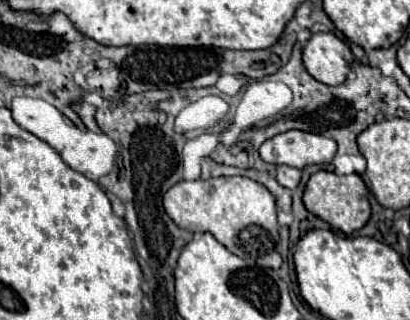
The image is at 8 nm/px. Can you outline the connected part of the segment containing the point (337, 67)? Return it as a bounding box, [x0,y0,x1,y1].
[302,32,354,84]

